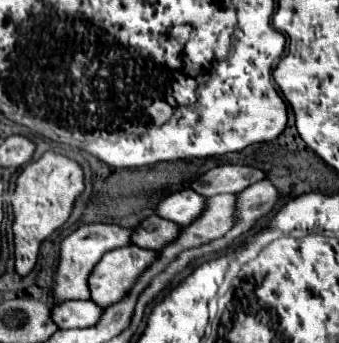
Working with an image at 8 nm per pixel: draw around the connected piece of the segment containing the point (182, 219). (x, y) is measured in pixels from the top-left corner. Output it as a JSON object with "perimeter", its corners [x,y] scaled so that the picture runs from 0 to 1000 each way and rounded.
{"perimeter":[[[534,554],[475,577],[457,618],[487,641],[546,659],[563,653],[599,618],[599,606],[605,606],[599,571],[581,571],[569,554]]]}

